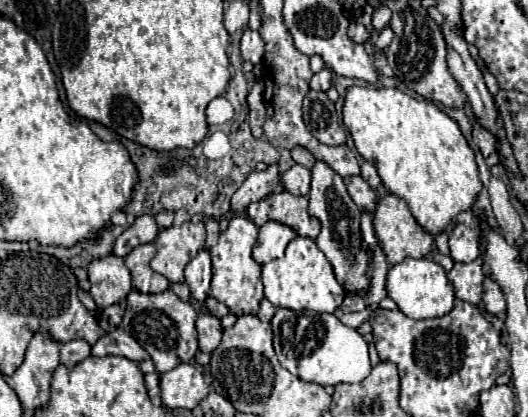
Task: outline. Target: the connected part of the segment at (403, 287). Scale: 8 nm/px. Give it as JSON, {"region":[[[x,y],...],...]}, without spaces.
{"region":[[[406,258],[404,262],[394,264],[386,276],[386,290],[398,308],[412,320],[440,318],[454,306],[454,286],[446,278],[444,268],[430,258]]]}

